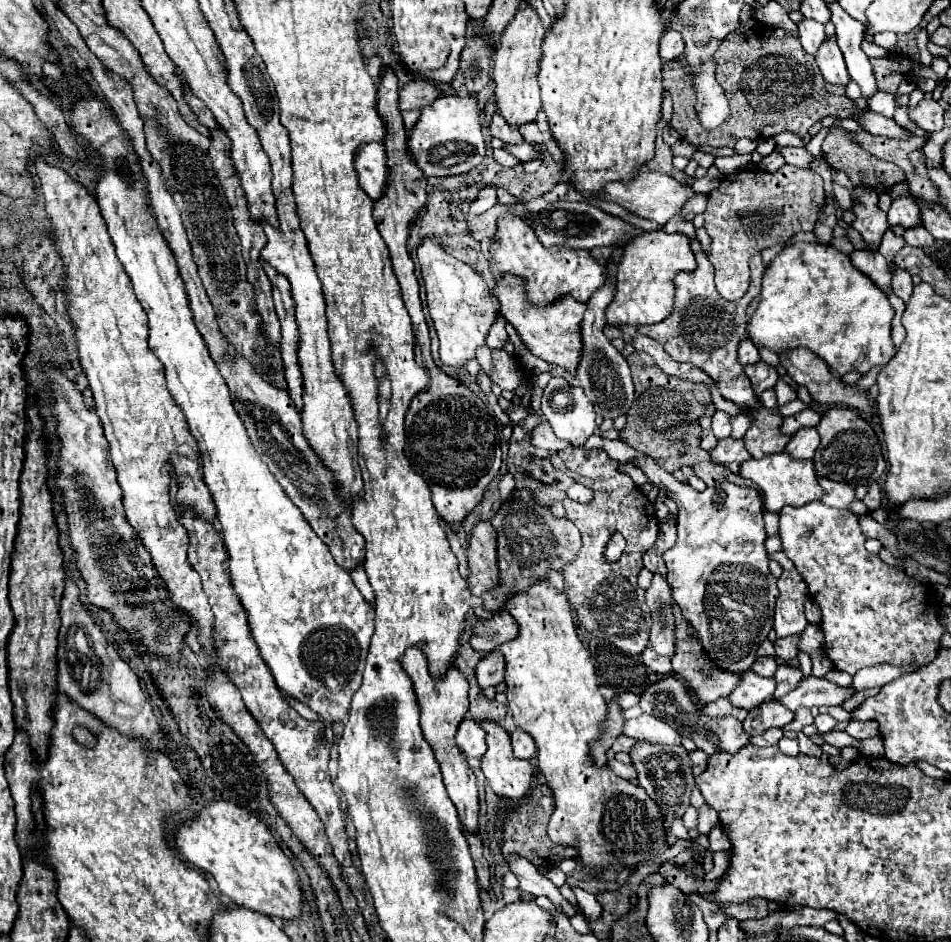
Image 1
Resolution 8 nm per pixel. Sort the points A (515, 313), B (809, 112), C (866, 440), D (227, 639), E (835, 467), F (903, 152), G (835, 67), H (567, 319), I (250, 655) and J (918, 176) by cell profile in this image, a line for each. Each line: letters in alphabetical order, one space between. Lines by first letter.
A H
B
C E
D I
F J
G

